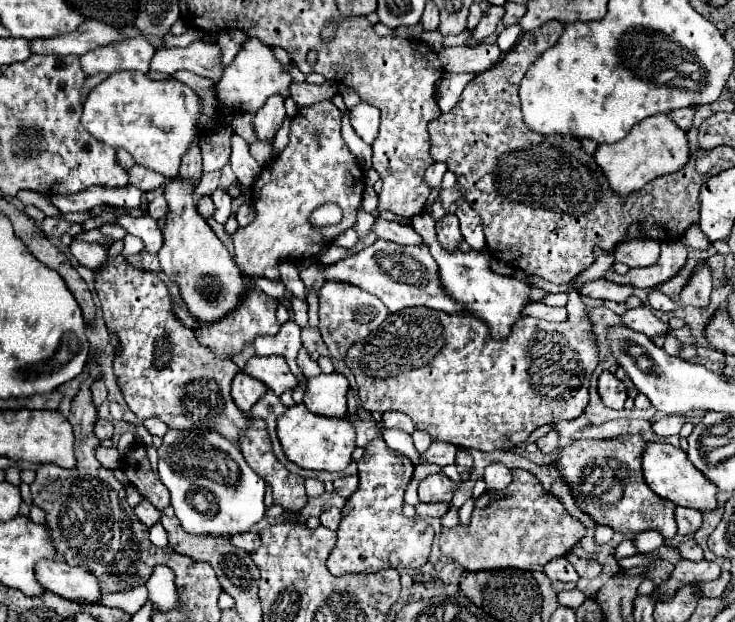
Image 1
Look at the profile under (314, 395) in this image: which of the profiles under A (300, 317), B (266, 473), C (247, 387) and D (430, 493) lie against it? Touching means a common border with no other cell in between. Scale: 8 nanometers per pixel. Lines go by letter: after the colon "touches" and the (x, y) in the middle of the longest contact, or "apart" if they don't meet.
A: apart
B: apart
C: apart
D: apart

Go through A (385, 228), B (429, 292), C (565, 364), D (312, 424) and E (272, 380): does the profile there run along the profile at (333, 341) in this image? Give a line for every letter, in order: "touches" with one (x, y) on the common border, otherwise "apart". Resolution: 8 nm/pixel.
A: apart
B: touches (362, 290)
C: touches (366, 336)
D: apart
E: apart

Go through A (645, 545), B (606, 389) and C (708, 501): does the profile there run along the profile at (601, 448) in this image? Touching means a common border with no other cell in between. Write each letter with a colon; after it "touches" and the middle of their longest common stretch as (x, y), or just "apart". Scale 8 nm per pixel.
A: touches (656, 530)
B: apart
C: touches (648, 484)

